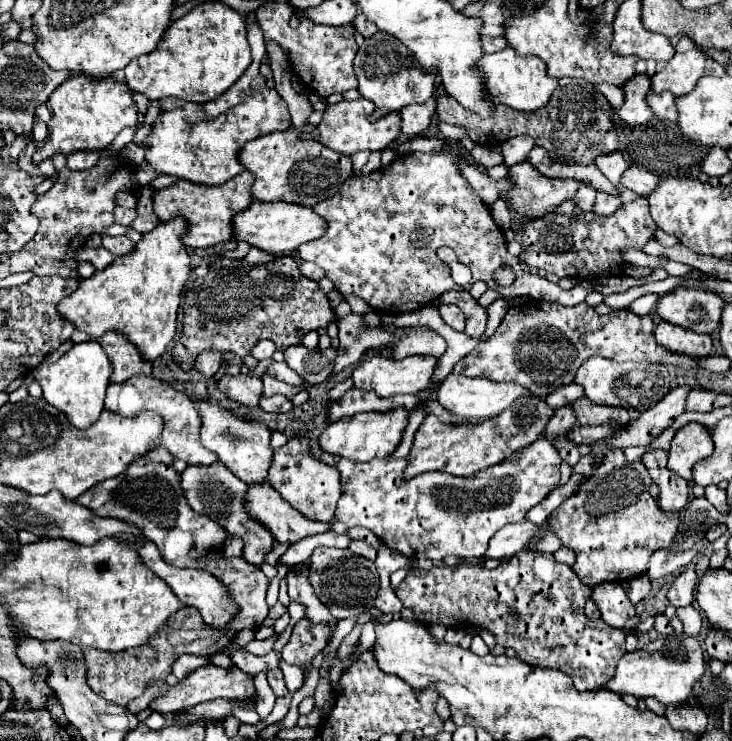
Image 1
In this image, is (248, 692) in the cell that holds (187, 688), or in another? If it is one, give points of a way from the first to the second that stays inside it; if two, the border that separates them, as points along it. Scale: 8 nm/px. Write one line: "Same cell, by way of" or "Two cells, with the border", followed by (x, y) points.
Same cell, by way of (188, 689), (214, 694), (242, 694)

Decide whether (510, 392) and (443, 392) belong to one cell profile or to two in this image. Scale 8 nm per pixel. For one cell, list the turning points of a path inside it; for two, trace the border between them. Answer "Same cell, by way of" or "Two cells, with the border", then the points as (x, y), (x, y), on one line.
Same cell, by way of (506, 399)

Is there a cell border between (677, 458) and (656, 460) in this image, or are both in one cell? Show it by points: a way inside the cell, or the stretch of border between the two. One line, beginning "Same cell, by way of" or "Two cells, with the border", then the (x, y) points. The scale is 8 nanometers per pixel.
Two cells, with the border (667, 453), (667, 466), (670, 468), (670, 471), (686, 480), (690, 484), (691, 492)

